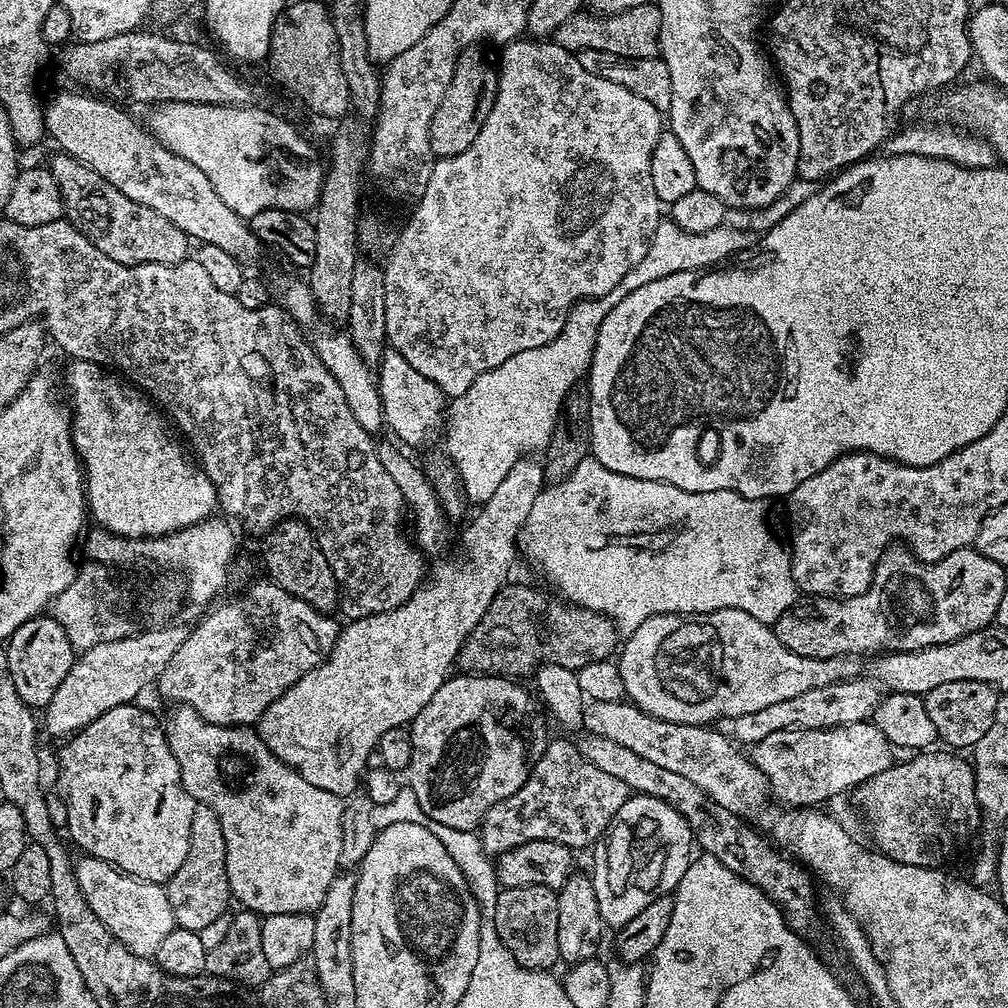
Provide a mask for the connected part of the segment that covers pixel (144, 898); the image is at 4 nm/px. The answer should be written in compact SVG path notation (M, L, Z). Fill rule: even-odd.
M85 855L80 859L84 860L77 859L75 861L76 877L78 878L78 886L82 886L82 894L90 906L90 910L94 910L94 914L98 914L100 921L131 952L139 956L155 957L158 946L162 946L162 942L166 939L166 934L170 934L170 930L176 928L174 910L170 906L170 898L167 891L161 885L152 884L149 880L140 880L137 876L129 876L127 872L120 871L114 865L106 863L105 860L99 860L90 855Z

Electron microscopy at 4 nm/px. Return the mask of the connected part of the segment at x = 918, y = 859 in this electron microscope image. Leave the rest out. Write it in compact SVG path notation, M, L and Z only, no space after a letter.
M924 750L913 760L905 764L893 763L890 770L882 770L882 774L874 774L865 784L855 789L854 796L860 799L860 808L872 827L872 836L876 839L875 847L891 860L910 866L923 868L940 868L964 844L968 836L968 828L976 828L982 824L980 808L976 805L976 773L972 765L963 755L951 751L936 752Z

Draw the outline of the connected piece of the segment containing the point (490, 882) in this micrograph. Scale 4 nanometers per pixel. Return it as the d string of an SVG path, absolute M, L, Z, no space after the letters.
M410 786L401 787L394 801L388 802L386 806L373 805L371 814L372 822L374 822L378 830L386 826L394 826L395 823L399 822L411 822L418 826L426 826L430 832L442 842L442 846L445 846L446 852L450 858L453 858L454 862L459 866L459 869L462 870L463 877L466 878L467 888L470 890L479 906L482 917L479 926L479 942L484 944L484 940L496 940L496 944L504 944L499 936L492 936L492 932L497 930L492 917L495 913L498 894L501 888L496 876L495 865L482 846L479 835L476 832L454 830L453 827L444 826L440 822L434 822L420 807L418 798L415 797Z

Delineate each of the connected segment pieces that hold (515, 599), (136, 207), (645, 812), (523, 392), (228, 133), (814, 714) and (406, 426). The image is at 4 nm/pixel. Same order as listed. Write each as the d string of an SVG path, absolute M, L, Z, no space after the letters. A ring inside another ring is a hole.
M515 582L505 584L490 602L490 606L484 611L483 618L476 623L472 633L464 639L458 657L459 667L461 664L464 667L461 669L468 674L524 678L520 676L531 677L537 668L546 664L557 664L579 670L590 662L613 659L622 644L622 632L616 622L600 612L560 600L551 600L546 593L539 592L528 584L515 584Z
M56 154L50 163L50 171L58 190L63 196L63 211L69 224L82 233L106 258L123 264L183 264L189 259L190 237L169 219L126 198L118 186L110 186L94 170L84 164L77 164L67 154Z
M639 794L629 795L622 810L618 810L612 827L603 837L603 844L604 857L597 862L596 869L591 869L590 875L594 894L598 894L598 910L605 925L612 930L623 928L630 922L630 918L642 914L642 910L646 910L646 906L650 906L650 902L658 897L675 893L682 882L682 874L686 874L694 859L694 837L686 818L682 818L682 814L678 814L678 810L674 810L666 802Z
M671 218L661 219L660 225L654 230L652 241L648 244L648 253L642 258L642 262L638 262L638 266L634 266L634 270L630 270L630 274L626 274L622 282L614 286L614 290L597 296L594 300L579 300L575 306L568 309L568 317L558 338L546 342L546 346L534 346L534 350L522 350L522 354L514 354L514 358L506 358L502 366L474 378L474 386L470 386L466 394L457 396L451 401L450 419L446 424L446 433L448 432L446 452L460 474L460 486L464 489L465 497L471 503L473 500L473 505L485 504L490 494L498 490L502 470L507 470L522 458L535 453L532 452L535 448L547 449L556 419L560 417L560 407L563 406L564 399L577 384L585 379L588 369L592 366L598 330L602 322L606 322L606 314L610 314L610 310L614 310L614 306L622 302L626 294L638 290L638 286L646 286L646 282L654 282L670 274L711 270L731 261L728 260L731 256L736 256L747 248L755 249L757 244L757 233L747 232L744 228L721 226L714 230L706 230L706 234L690 234L678 227Z
M164 101L151 109L148 128L160 144L198 166L234 214L251 218L271 208L307 213L320 201L325 165L290 121L263 108Z
M867 678L840 680L837 684L822 686L818 690L806 690L806 694L790 698L790 702L774 702L774 706L766 706L766 710L758 710L758 714L742 714L738 718L719 721L718 728L737 745L751 746L762 742L762 738L770 734L778 734L778 730L791 728L822 730L850 726L863 720L871 721L876 715L876 707L879 706L881 699L881 685L874 680Z
M385 351L378 365L378 383L385 425L389 429L392 427L391 435L401 445L428 444L435 438L436 431L445 427L446 397L443 390L434 382L430 382L430 378L418 374L418 370L414 370L414 366L410 366L410 362L402 358L402 354Z

